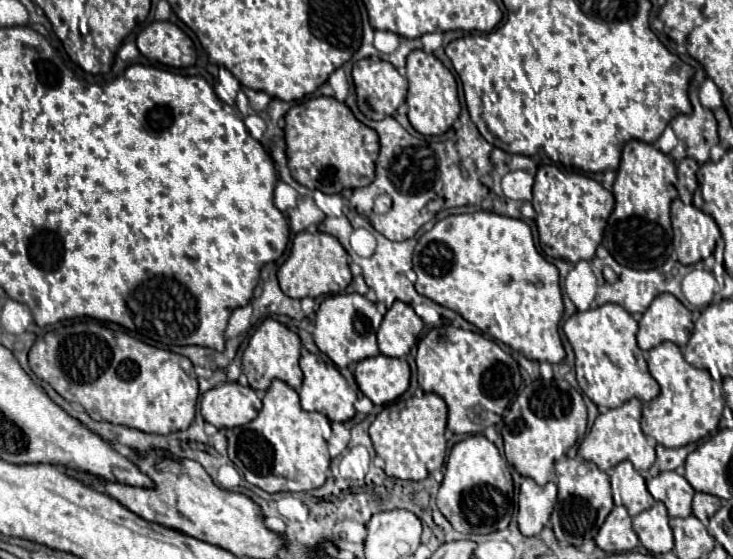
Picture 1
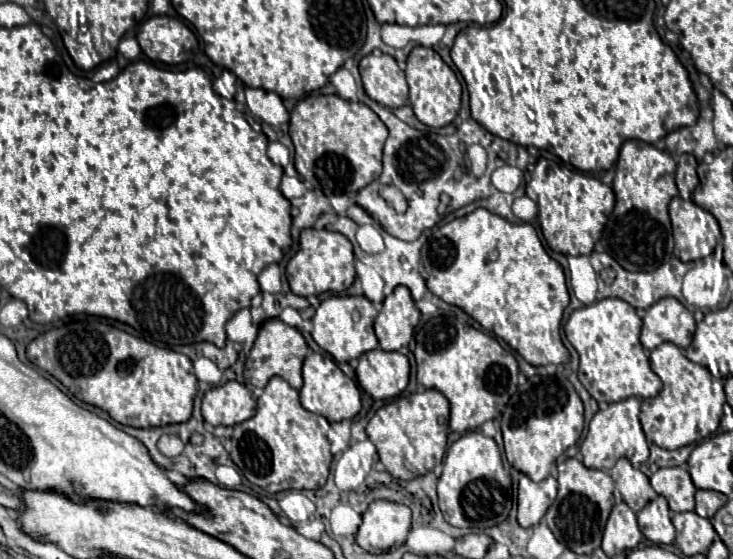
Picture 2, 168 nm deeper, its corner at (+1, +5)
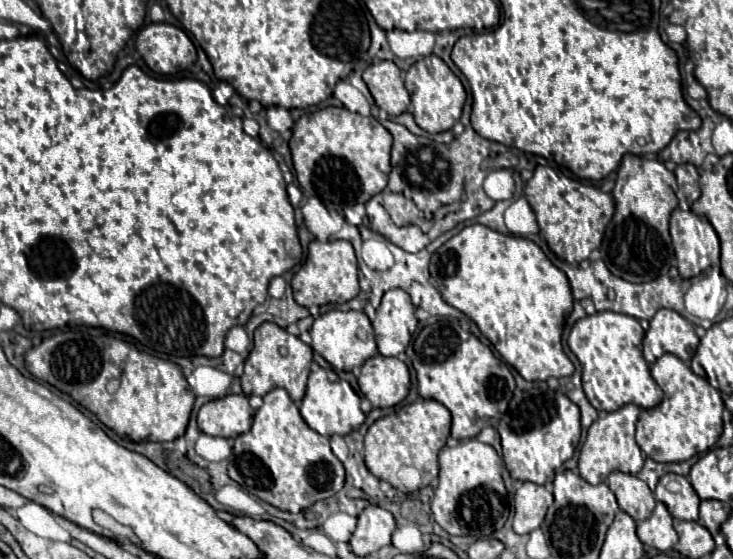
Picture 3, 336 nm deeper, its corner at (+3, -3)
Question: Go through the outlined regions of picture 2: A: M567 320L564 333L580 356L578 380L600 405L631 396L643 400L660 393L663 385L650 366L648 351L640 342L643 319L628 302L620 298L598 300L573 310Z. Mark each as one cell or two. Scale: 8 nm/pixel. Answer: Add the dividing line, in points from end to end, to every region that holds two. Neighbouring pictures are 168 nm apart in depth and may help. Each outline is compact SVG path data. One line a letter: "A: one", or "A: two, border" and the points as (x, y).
A: one

